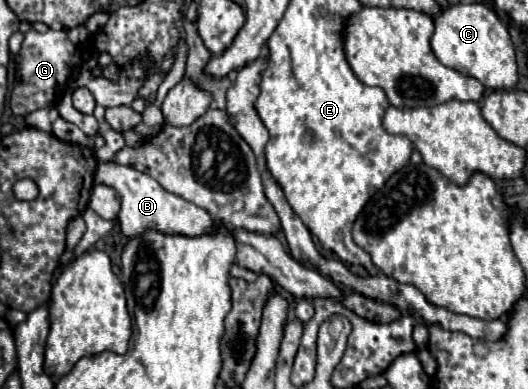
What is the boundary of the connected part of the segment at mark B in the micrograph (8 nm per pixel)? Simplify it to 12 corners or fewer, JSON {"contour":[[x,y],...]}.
{"contour":[[97,160],[95,184],[121,198],[127,238],[147,228],[199,236],[203,208],[167,192],[145,172]]}

